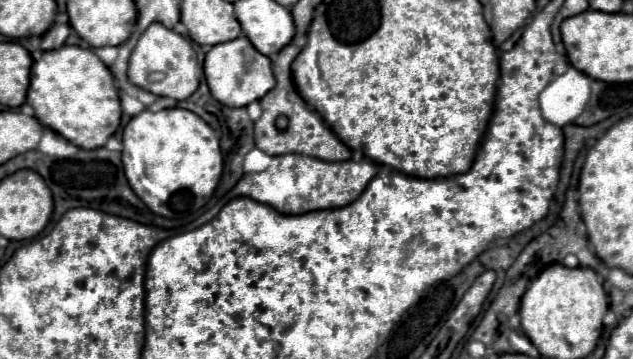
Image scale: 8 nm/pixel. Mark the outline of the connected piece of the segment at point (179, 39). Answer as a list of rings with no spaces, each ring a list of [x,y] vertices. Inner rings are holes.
[[[157,22],[151,24],[141,34],[141,38],[129,58],[129,80],[157,96],[185,100],[197,90],[202,78],[203,68],[197,60],[197,52],[191,48],[189,40]],[[149,74],[157,74],[157,76],[149,76]]]

